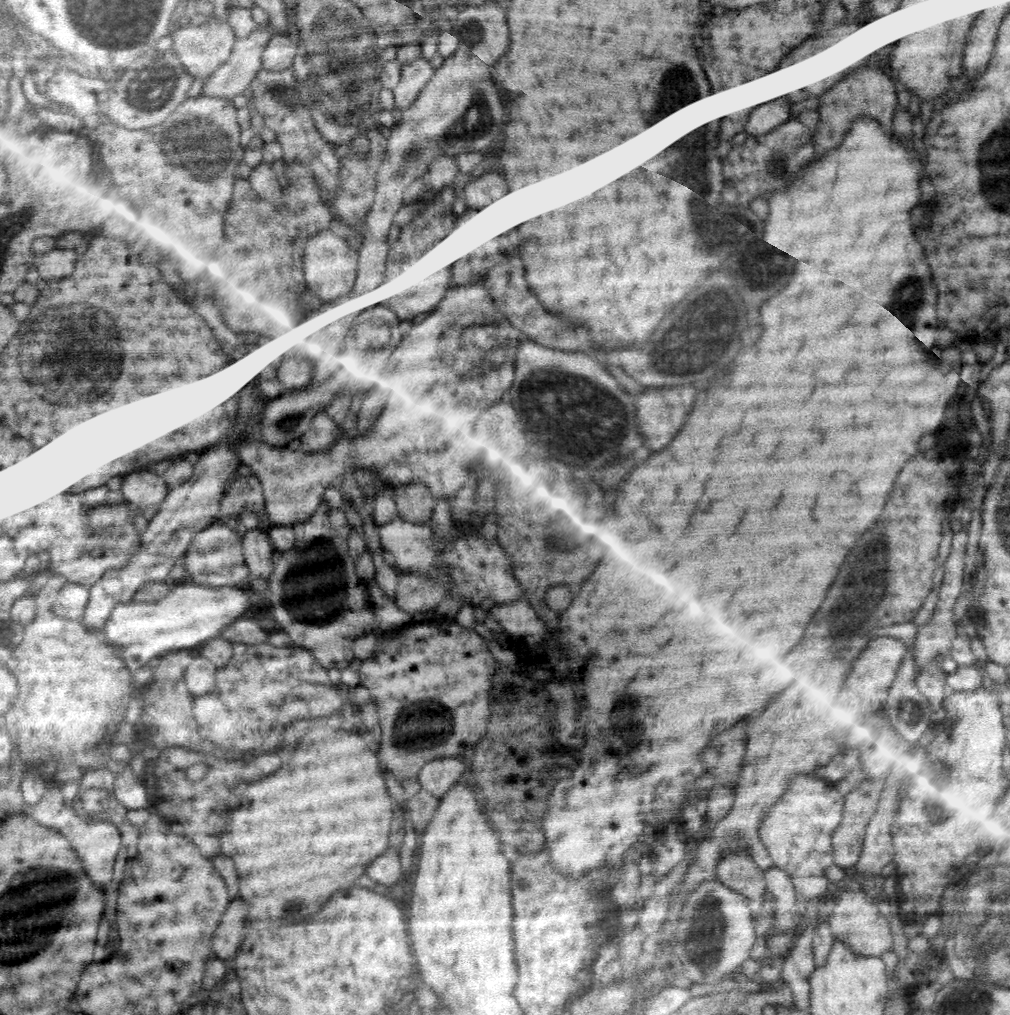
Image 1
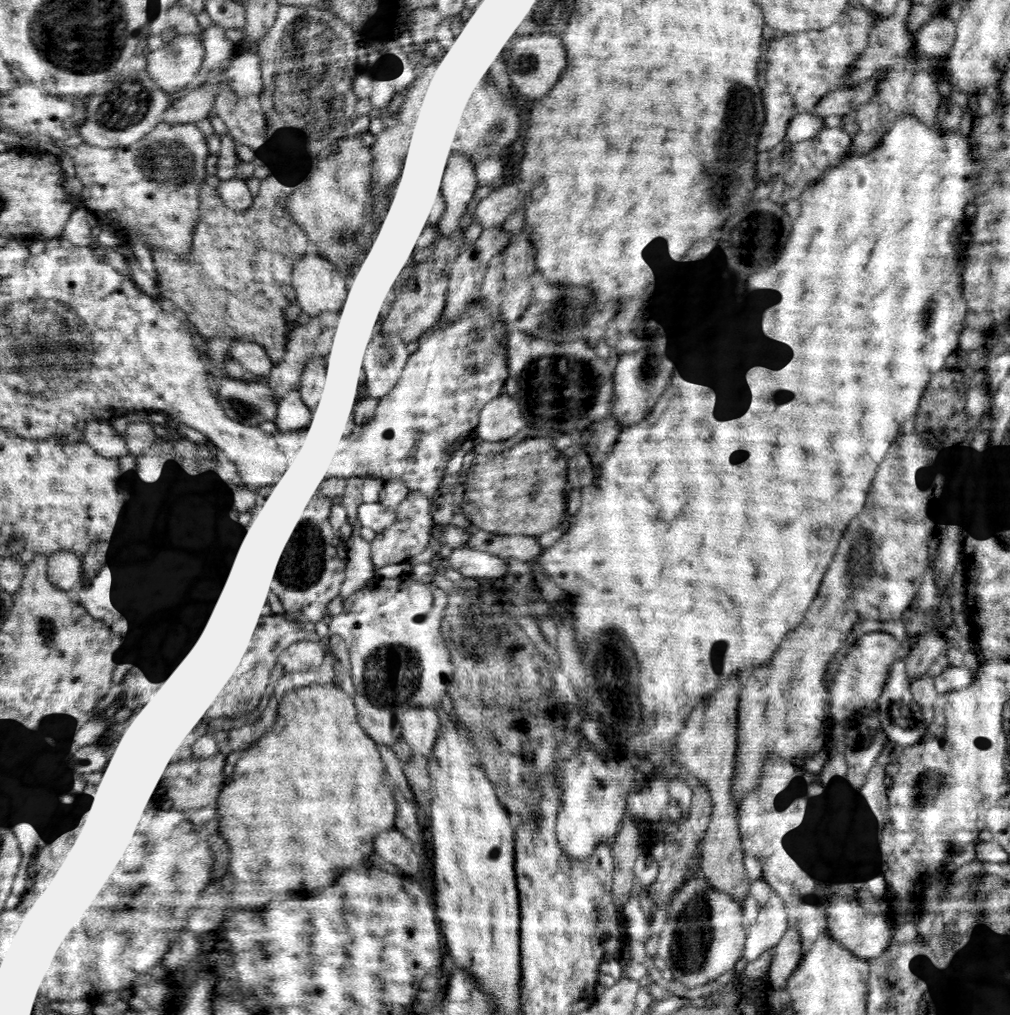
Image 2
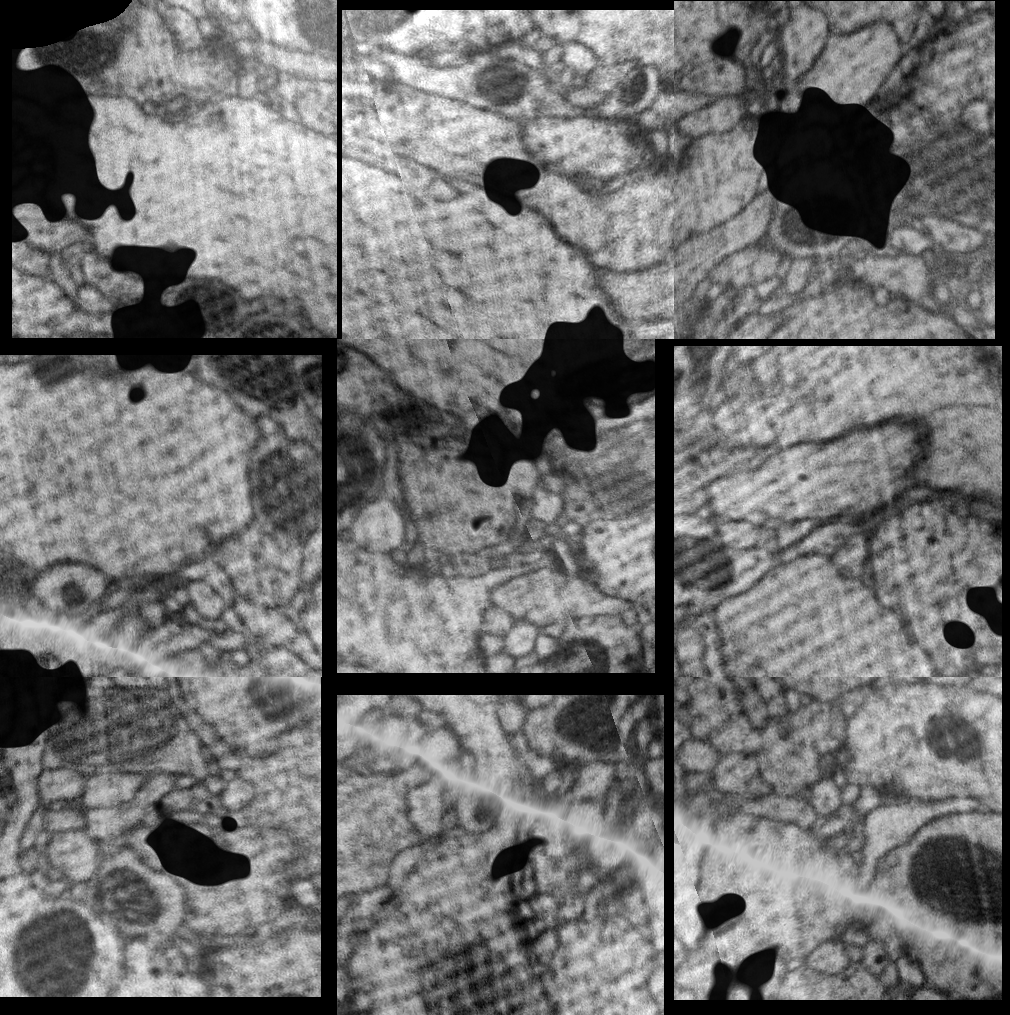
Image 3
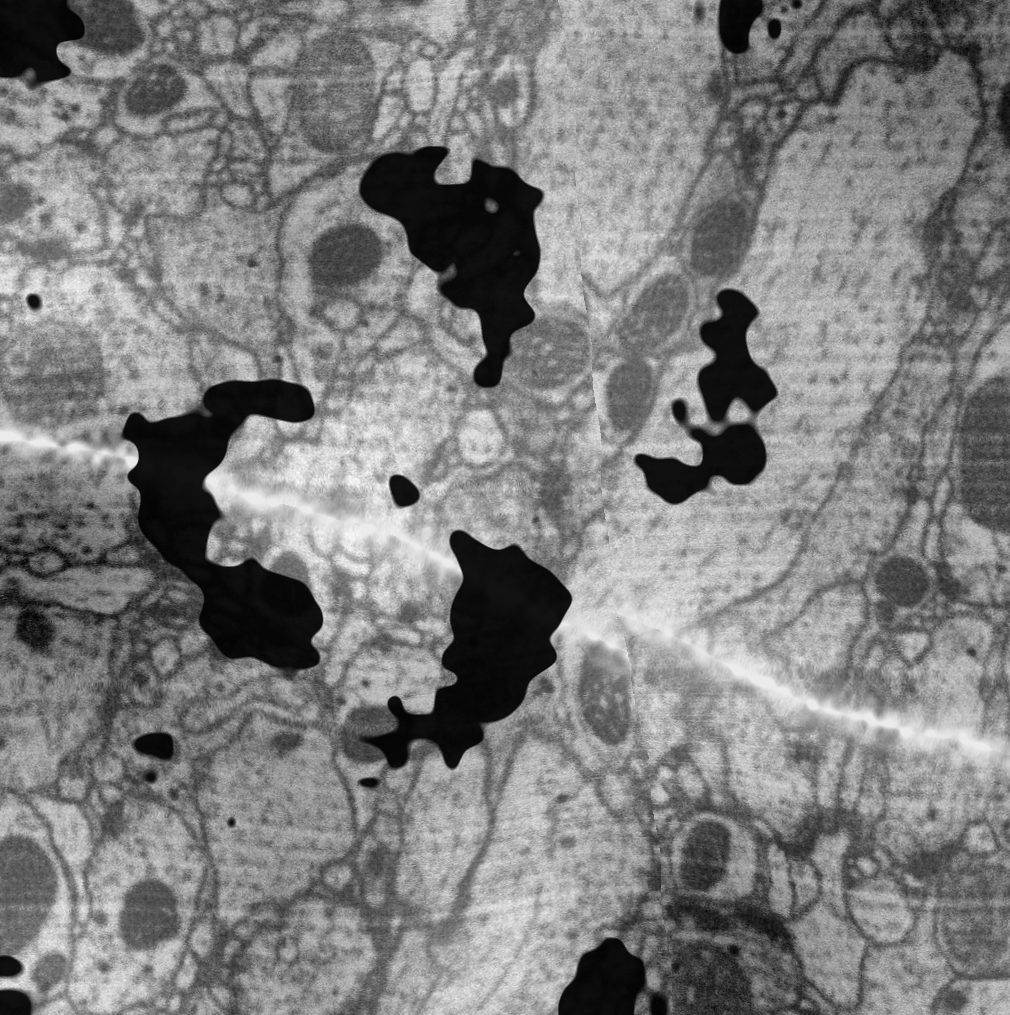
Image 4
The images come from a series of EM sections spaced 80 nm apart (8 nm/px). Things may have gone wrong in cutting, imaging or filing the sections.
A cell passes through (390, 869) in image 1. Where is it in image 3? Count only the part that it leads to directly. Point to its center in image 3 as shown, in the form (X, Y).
(849, 557)

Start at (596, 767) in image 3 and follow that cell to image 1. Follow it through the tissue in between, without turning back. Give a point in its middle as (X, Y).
(258, 550)

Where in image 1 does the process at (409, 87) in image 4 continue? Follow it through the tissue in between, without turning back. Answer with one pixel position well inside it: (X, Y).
(414, 76)

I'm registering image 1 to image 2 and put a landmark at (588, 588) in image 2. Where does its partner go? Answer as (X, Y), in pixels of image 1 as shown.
(611, 644)

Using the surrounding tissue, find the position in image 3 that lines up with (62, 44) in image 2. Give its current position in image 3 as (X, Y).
(64, 971)

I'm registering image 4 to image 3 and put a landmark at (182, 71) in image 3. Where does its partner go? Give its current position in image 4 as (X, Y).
(972, 238)

